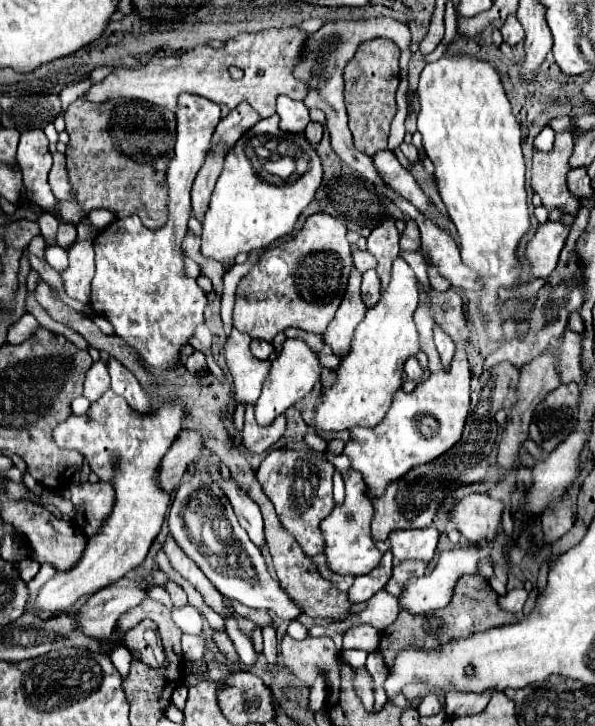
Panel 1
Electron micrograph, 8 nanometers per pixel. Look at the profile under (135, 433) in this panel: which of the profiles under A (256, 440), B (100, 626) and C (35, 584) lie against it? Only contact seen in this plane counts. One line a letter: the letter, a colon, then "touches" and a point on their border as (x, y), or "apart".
A: apart
B: touches (113, 582)
C: touches (42, 586)

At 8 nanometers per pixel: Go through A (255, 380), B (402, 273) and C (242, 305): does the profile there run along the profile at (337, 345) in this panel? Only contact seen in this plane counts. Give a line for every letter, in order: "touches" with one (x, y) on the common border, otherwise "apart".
A: apart
B: touches (352, 334)
C: touches (340, 302)

